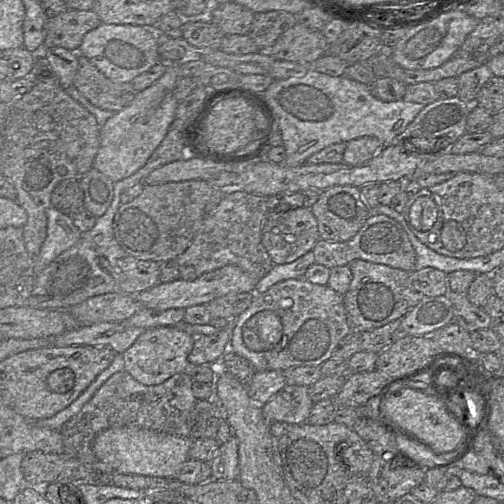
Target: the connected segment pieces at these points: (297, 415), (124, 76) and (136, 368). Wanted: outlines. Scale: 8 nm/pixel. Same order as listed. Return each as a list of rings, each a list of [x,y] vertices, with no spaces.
[[[286,386],[261,406],[264,418],[269,422],[285,422],[298,425],[307,422],[314,403],[307,386]]]
[[[102,23],[85,34],[77,53],[86,57],[107,78],[116,83],[130,83],[161,60],[154,27],[139,25]]]
[[[181,326],[146,329],[135,343],[122,354],[125,362],[124,371],[137,382],[146,386],[160,385],[176,374],[189,373],[188,356],[193,349],[194,341],[195,337]]]

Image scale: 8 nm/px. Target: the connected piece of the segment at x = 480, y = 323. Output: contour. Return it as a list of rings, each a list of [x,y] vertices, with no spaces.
[[[448,289],[444,296],[452,305],[453,319],[451,323],[458,324],[468,332],[491,326],[493,318],[482,307],[472,304],[465,294]]]

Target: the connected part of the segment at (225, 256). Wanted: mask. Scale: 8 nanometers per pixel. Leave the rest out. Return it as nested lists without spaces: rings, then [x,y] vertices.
[[[242,189],[227,191],[204,217],[191,245],[177,259],[180,277],[192,281],[226,265],[236,265],[254,280],[262,279],[274,266],[261,241],[267,199]]]

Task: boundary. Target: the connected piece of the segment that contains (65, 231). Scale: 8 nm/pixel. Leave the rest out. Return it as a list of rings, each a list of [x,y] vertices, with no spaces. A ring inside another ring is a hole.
[[[55,207],[46,210],[47,236],[36,257],[35,278],[58,255],[74,246],[83,234],[73,223],[72,216],[66,215]]]

